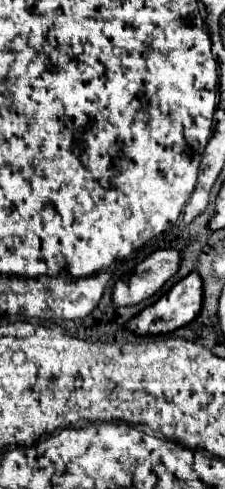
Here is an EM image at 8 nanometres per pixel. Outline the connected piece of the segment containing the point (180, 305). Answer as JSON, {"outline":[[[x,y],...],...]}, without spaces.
{"outline":[[[190,273],[178,281],[164,297],[154,305],[138,313],[126,327],[138,335],[170,333],[188,325],[198,317],[202,309],[202,279],[198,273]]]}

